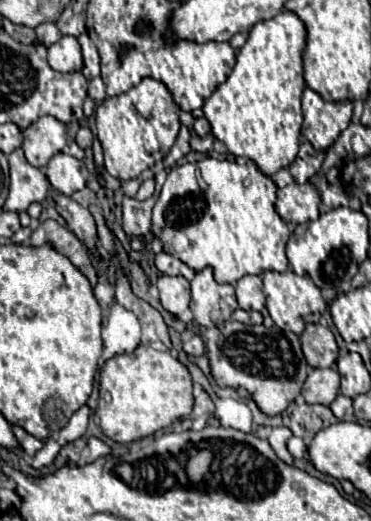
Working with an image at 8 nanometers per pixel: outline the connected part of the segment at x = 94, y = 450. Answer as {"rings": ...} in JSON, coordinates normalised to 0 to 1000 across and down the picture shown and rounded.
{"rings":[[[243,839],[237,843],[237,854],[243,854],[243,873],[237,873],[237,889],[248,889],[248,885],[259,885],[264,877],[275,877],[275,873],[291,873],[302,862],[280,850],[280,846],[270,846],[270,843],[259,843],[259,839]]]}

